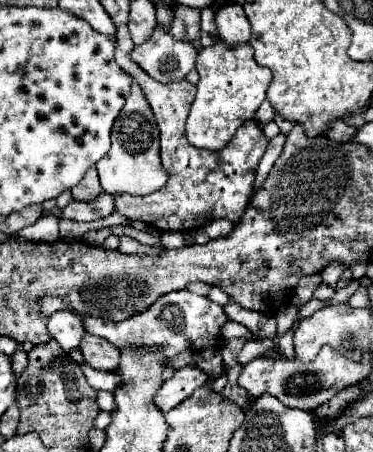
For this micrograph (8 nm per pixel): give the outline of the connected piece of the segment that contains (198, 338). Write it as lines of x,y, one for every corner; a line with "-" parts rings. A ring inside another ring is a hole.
173,291
157,299
151,307
145,311
133,315
127,321
115,323
111,319
97,319
89,315
81,315
79,311
73,311
83,323
85,331
97,337
107,339
115,347
123,345
161,345
165,349
165,357
173,357
183,351
199,351
205,347
219,347
221,345
221,335
219,329
227,321
227,315
221,305
213,303
207,297
189,293
189,291
-
219,337
219,339
217,339

